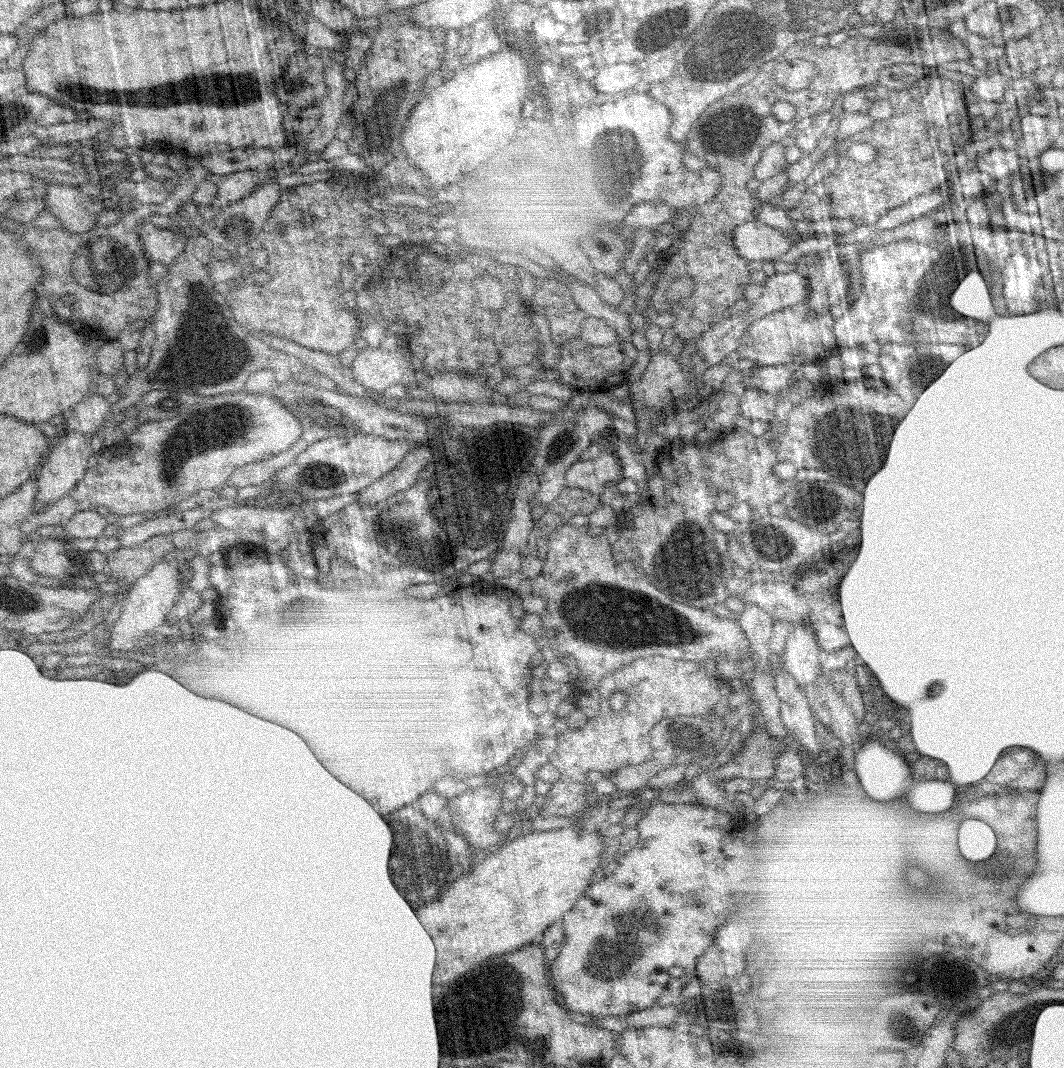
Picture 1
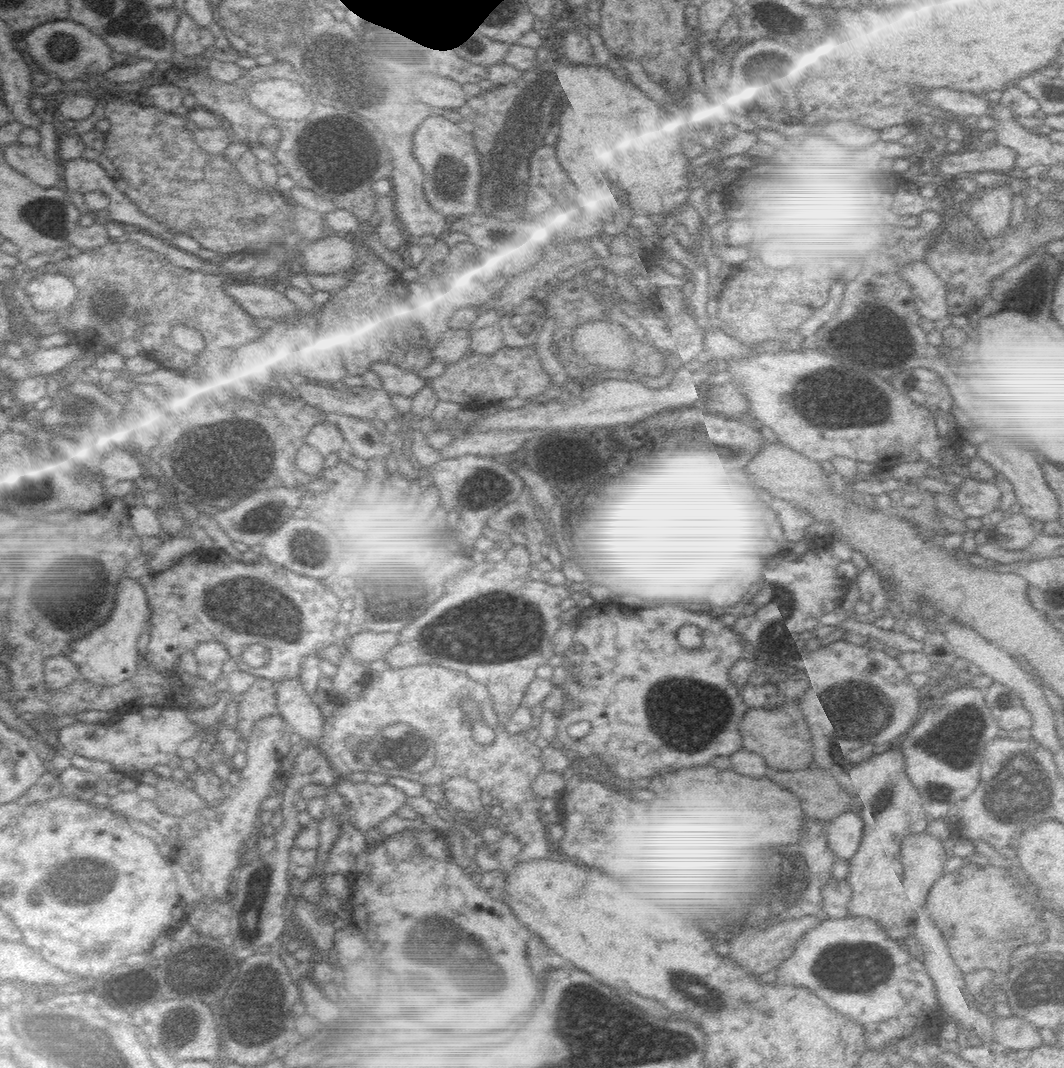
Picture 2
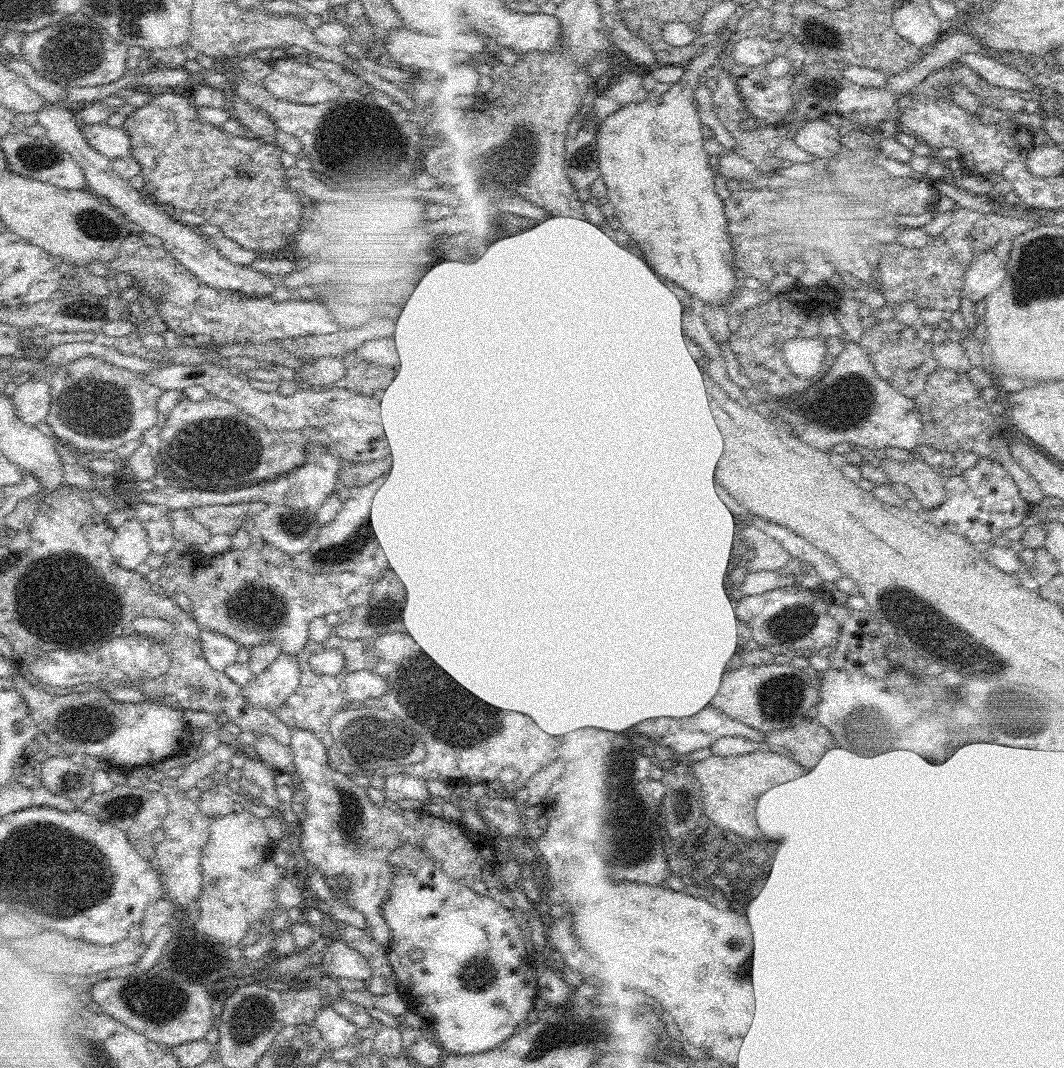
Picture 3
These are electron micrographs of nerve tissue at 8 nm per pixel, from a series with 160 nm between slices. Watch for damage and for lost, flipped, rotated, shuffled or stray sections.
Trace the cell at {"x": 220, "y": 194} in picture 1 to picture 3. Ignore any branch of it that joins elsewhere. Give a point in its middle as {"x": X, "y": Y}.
{"x": 818, "y": 137}

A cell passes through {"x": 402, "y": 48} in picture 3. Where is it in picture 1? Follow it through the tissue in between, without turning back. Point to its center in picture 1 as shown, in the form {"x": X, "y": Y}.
{"x": 616, "y": 78}

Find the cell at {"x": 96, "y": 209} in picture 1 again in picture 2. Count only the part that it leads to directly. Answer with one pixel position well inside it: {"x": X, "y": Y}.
{"x": 991, "y": 208}

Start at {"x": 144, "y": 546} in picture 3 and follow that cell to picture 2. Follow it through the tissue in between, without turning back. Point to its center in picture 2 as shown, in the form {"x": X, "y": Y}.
{"x": 109, "y": 656}

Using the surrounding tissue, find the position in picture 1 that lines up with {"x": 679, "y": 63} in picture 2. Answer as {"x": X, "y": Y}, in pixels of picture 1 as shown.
{"x": 368, "y": 77}

